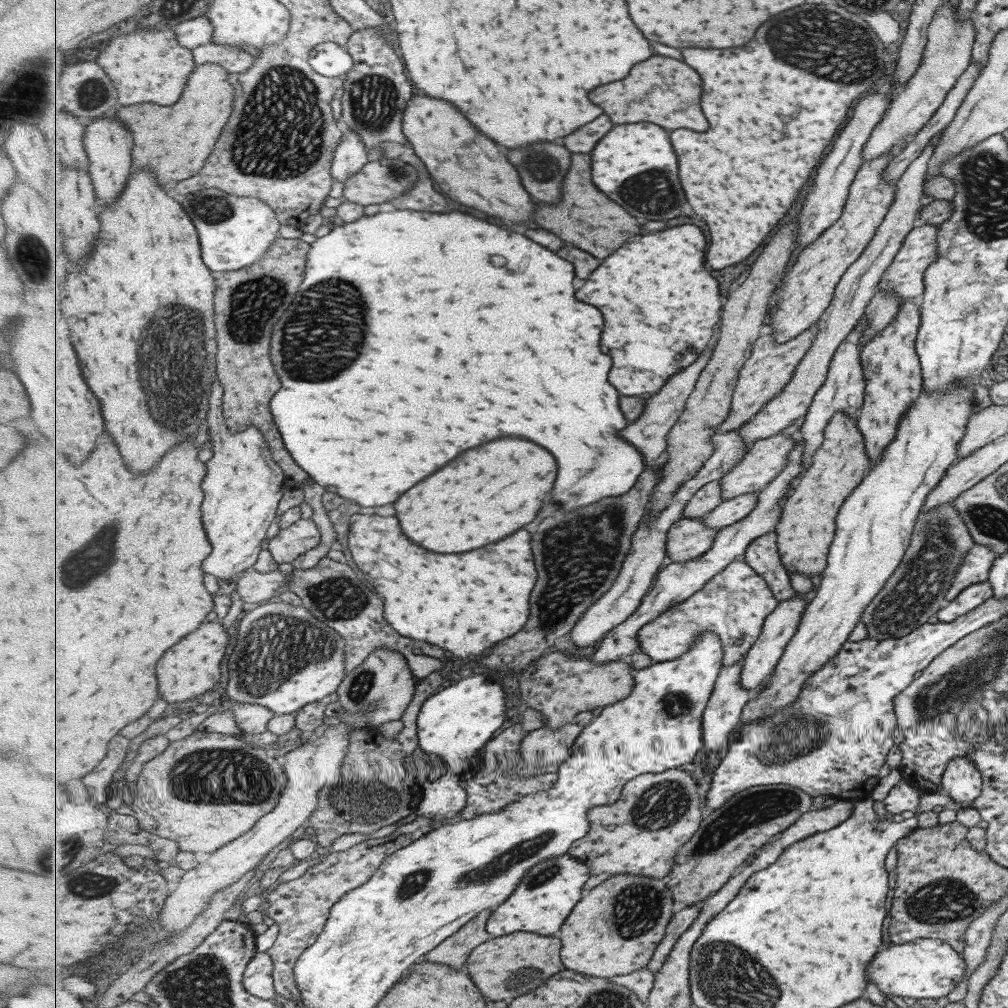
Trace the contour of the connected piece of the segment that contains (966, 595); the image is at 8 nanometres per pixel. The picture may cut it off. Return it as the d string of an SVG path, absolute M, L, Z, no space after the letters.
M979 582L963 588L954 600L949 601L945 607L941 607L936 612L936 617L939 622L953 622L957 617L963 616L969 610L980 606L985 600L992 597L992 590L990 584Z

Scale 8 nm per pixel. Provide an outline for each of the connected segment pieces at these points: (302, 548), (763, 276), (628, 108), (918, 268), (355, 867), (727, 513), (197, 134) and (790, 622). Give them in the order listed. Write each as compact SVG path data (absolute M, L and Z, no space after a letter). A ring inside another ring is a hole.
M311 516L303 518L289 526L280 529L268 547L279 564L294 563L301 555L308 553L321 544L321 529Z
M789 222L781 226L777 238L773 238L773 242L765 246L765 250L758 256L748 274L742 276L740 282L743 284L731 294L725 306L725 314L721 322L721 338L717 342L715 354L709 366L705 368L705 374L701 374L696 390L689 395L680 420L669 433L669 446L666 451L668 460L661 469L661 481L653 491L654 496L651 496L649 511L652 518L657 518L657 514L661 514L669 506L677 490L687 480L691 480L716 452L713 436L722 433L719 428L732 412L732 400L738 386L740 370L749 358L752 358L756 343L766 331L769 303L773 300L780 282L784 280L789 268L789 259L793 257L793 249L797 247L797 243L799 243L799 222Z
M653 56L649 58L649 62L641 62L641 66L635 66L629 78L593 90L593 102L605 108L605 112L617 124L655 122L669 130L689 128L705 132L709 130L709 120L703 114L701 96L703 96L703 78L699 76L699 72L689 64L669 56Z
M917 223L903 238L895 258L891 264L885 268L883 276L877 282L876 291L893 291L895 295L901 298L910 299L923 292L923 272L924 269L935 262L937 258L937 245L935 245L935 236L937 236L937 225L927 225Z
M427 816L417 817L413 822L399 827L393 834L380 839L368 839L344 851L329 851L326 858L309 867L306 873L295 880L278 882L267 896L270 903L265 915L279 924L280 933L275 945L268 951L274 964L274 985L279 997L287 1001L301 1001L301 989L297 987L295 968L309 946L318 942L329 920L333 905L345 895L372 880L374 874L384 864L385 858L396 853L416 840L434 831L434 820Z
M759 492L747 493L733 500L723 501L715 510L711 510L704 517L705 525L713 529L731 526L747 518L759 504Z
M221 64L198 65L193 71L193 78L189 78L189 86L185 88L185 98L181 98L177 106L129 106L117 114L117 118L121 116L121 122L135 136L135 168L151 168L161 186L187 180L201 172L233 112L235 98L227 72L229 70L225 70Z
M798 593L797 595L798 596L791 601L781 601L776 612L769 614L769 617L765 620L764 630L760 638L746 654L747 661L745 661L743 673L741 673L741 686L747 688L747 690L752 693L758 690L759 686L765 681L765 678L770 676L777 668L781 657L783 657L783 653L785 653L787 643L793 639L795 633L797 633L797 629L799 629L799 623L801 623L801 619L803 619L803 613L805 613L805 609L807 609L807 604L805 604L805 600L803 600L804 593Z

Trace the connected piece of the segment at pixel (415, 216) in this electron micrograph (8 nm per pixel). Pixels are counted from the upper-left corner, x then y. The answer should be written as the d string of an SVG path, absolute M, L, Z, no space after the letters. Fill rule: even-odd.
M405 209L365 215L355 222L337 226L311 244L308 256L309 274L293 306L285 312L281 322L277 322L277 330L273 332L273 362L277 362L277 370L281 370L281 378L285 378L285 386L277 392L277 398L273 398L273 414L277 414L277 424L285 434L285 444L293 458L297 458L299 466L321 486L357 500L361 506L393 504L409 488L441 470L461 452L507 436L537 442L557 458L561 470L553 488L553 500L559 500L555 506L563 512L581 510L603 498L623 496L637 484L640 474L646 470L646 457L619 434L629 422L619 408L621 394L609 382L609 362L613 366L613 358L601 350L605 316L597 306L577 300L573 288L575 266L571 262L523 234L477 220L469 214L425 214ZM497 256L505 260L499 262L501 266L495 264ZM339 286L351 292L339 292Z

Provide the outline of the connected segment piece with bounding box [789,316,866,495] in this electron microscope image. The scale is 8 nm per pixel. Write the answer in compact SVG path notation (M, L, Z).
M863 316L854 327L854 330L851 330L851 332L846 335L845 341L841 341L839 346L837 346L830 364L828 365L828 371L826 372L823 385L815 392L813 403L800 422L799 429L801 436L805 438L805 451L802 457L802 472L795 477L795 480L791 481L791 491L789 491L789 495L792 493L800 479L803 478L803 474L807 474L807 472L813 467L813 454L815 453L815 450L821 446L821 442L823 442L823 428L827 425L827 422L829 422L829 418L835 414L835 412L843 412L843 414L847 414L847 416L851 417L851 420L855 421L859 414L864 392L864 376L859 365L859 348L857 347L857 344L864 328L866 328L866 319Z

